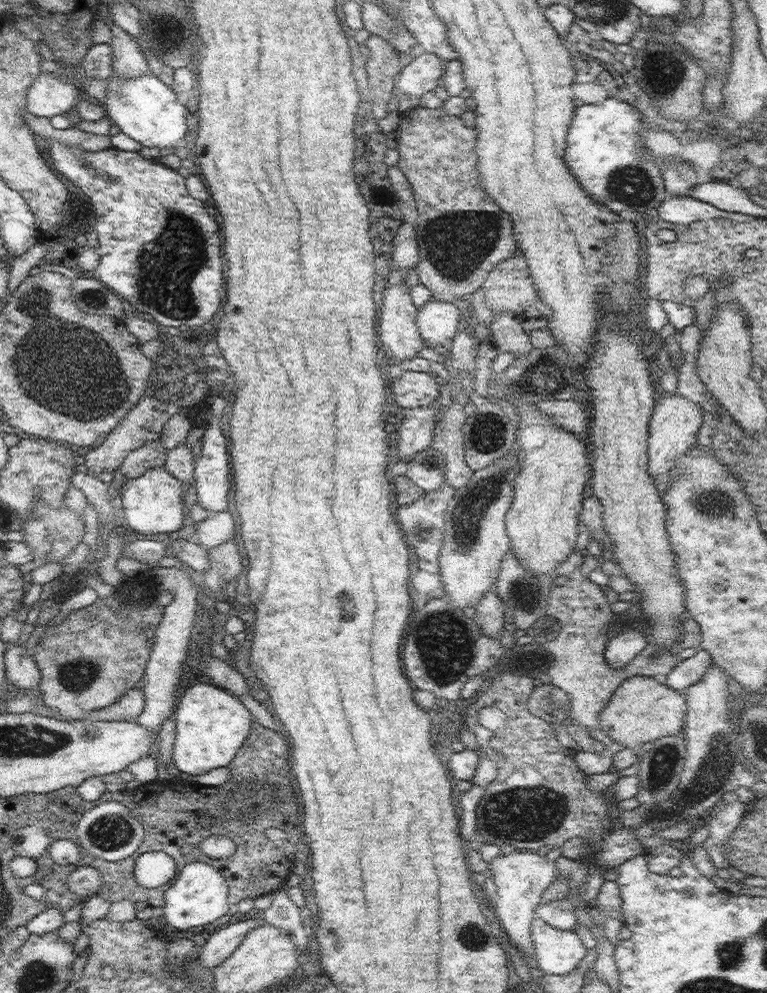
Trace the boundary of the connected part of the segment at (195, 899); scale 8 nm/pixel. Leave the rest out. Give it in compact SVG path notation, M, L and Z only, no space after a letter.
M200 861L186 864L177 877L165 888L163 888L165 904L163 909L163 920L168 926L186 930L192 926L204 926L210 922L220 920L229 911L228 886L224 876L218 869L209 863Z

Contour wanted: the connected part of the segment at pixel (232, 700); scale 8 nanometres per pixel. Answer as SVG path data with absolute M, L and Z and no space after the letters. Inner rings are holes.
M210 683L187 686L177 701L172 718L176 721L172 760L178 770L192 776L229 767L254 725L252 714L238 697Z

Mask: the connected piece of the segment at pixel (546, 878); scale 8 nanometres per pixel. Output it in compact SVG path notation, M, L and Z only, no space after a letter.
M516 850L510 854L499 853L492 859L489 874L496 885L496 906L493 908L497 920L506 929L510 942L534 961L534 944L532 943L531 924L533 913L541 905L542 894L546 888L556 880L562 878L556 864L549 862L546 856L541 856L534 851Z

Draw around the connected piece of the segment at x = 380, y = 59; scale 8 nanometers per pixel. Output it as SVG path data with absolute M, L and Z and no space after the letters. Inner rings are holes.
M371 34L365 45L370 49L365 65L373 117L380 120L389 114L388 100L394 94L395 77L401 71L400 54L378 35Z

